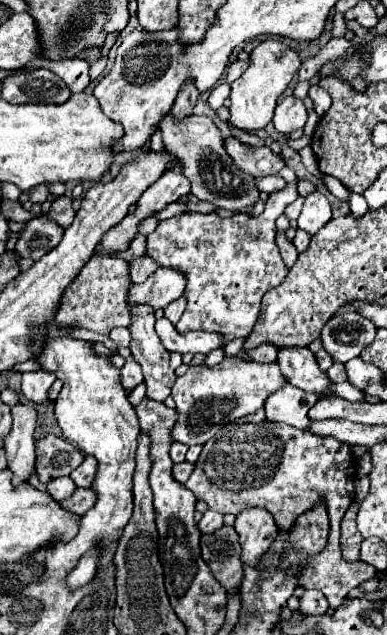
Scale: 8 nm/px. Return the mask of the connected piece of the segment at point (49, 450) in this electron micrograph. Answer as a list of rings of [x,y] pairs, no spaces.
[[[48,434],[36,442],[36,472],[42,484],[68,476],[84,460],[78,448],[62,448],[62,438]]]

